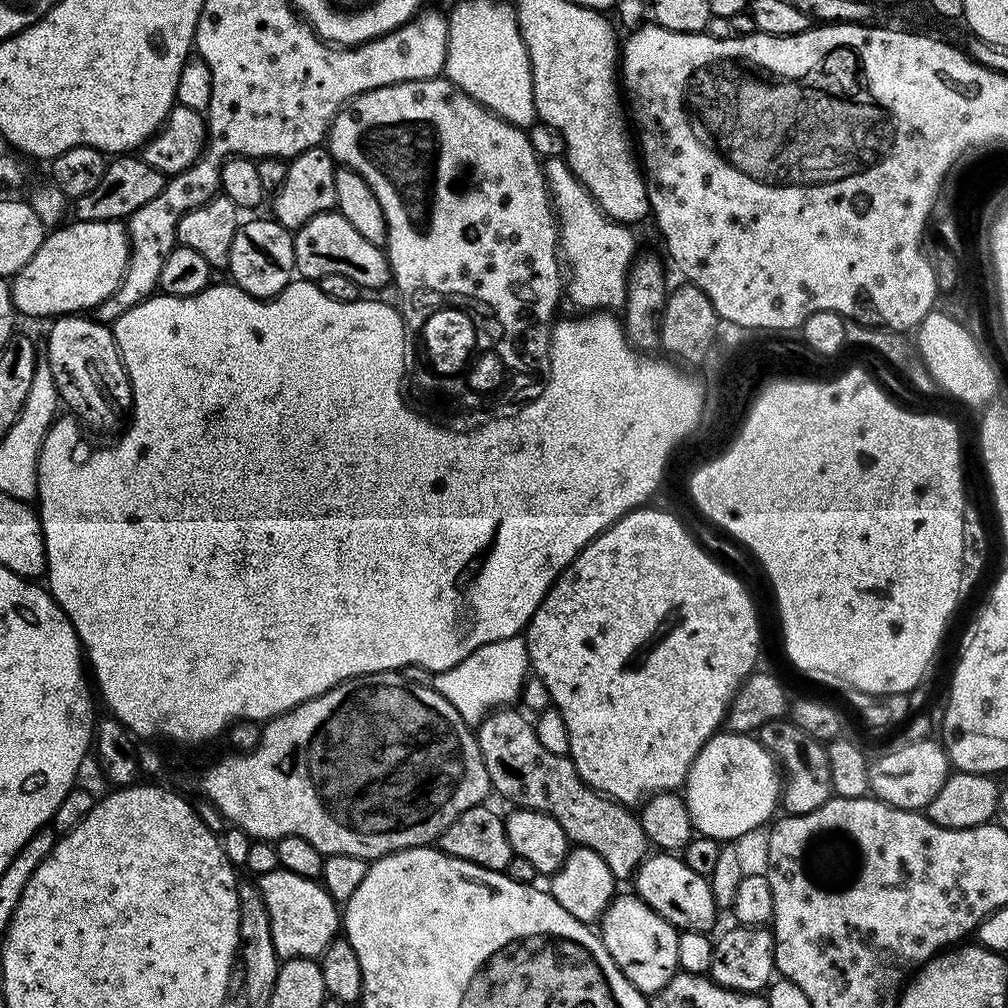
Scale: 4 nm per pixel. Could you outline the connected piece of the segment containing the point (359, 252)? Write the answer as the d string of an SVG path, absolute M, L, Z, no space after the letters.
M338 210L317 212L314 218L310 218L302 227L294 232L294 258L296 259L296 271L303 279L319 282L326 278L326 274L342 274L350 278L350 282L357 284L361 290L368 288L389 287L392 271L388 265L388 253L383 247L380 248L372 240L367 240L358 229L352 225L353 221L344 216Z

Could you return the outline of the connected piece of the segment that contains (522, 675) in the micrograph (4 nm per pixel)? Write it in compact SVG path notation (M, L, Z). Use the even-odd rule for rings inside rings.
M521 635L511 636L508 638L508 644L506 644L506 639L504 639L504 644L500 641L487 643L486 646L479 647L474 653L468 655L458 666L435 673L432 687L458 710L459 716L469 726L476 726L483 718L468 716L468 708L476 708L476 704L472 704L472 696L488 696L484 688L496 688L496 692L492 692L496 700L488 700L492 708L511 705L519 699L530 667L525 639ZM484 680L488 680L488 684L484 684Z

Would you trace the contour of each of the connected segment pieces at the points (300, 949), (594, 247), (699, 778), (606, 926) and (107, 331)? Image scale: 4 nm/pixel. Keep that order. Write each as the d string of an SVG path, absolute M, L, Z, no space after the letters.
M276 867L272 872L258 876L258 887L262 902L266 902L266 914L270 914L270 934L281 961L294 958L316 960L323 956L330 942L337 939L341 931L342 912L319 879L311 880L302 874Z
M557 154L549 160L543 161L544 177L548 183L548 194L552 198L552 207L556 210L558 221L558 252L566 265L566 296L577 304L580 310L620 310L624 307L626 298L626 282L632 261L638 255L636 240L632 237L633 229L626 224L617 224L616 221L603 212L598 202L586 190L586 186L568 165L563 155Z
M720 730L698 750L682 795L690 810L693 829L699 835L735 842L748 831L763 829L763 824L767 825L777 815L776 806L778 810L782 800L782 776L776 760L756 738Z
M620 894L612 900L598 920L598 935L610 958L614 958L618 970L622 970L622 974L639 992L655 994L662 990L662 986L666 986L666 982L670 982L670 978L674 978L680 968L680 932L636 894Z
M73 314L53 319L49 323L52 325L48 328L46 367L54 378L54 386L63 407L68 407L73 412L69 413L81 425L89 424L100 432L108 432L111 428L119 429L129 415L132 387L111 327L99 319L96 320L100 324L96 320L87 320L88 318L84 314Z

